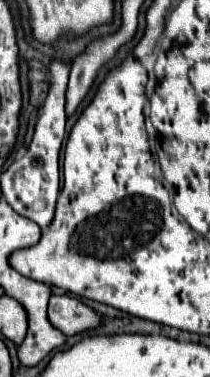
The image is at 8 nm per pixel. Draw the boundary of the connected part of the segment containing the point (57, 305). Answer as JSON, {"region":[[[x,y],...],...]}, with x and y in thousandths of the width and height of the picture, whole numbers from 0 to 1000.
{"region":[[[243,785],[224,838],[233,854],[319,891],[471,865],[462,828],[338,785]]]}

